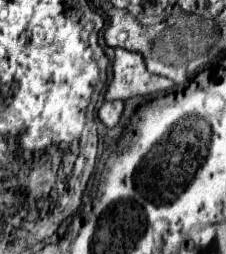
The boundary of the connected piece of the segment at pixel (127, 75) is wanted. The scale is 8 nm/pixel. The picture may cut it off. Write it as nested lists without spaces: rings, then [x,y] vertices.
[[[116,49],[114,57],[114,79],[108,87],[106,99],[130,99],[130,97],[150,97],[156,93],[170,91],[176,83],[168,77],[148,73],[144,55],[128,49]]]

